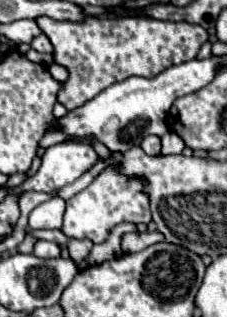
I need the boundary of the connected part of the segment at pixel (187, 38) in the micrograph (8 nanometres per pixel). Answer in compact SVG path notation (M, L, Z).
M87 16L85 22L57 22L53 18L37 18L39 28L51 40L57 64L67 68L69 78L57 94L67 110L75 110L95 98L107 86L129 76L155 78L165 68L193 60L201 44L209 38L207 30L189 22L165 22L155 18L115 18L115 16Z

